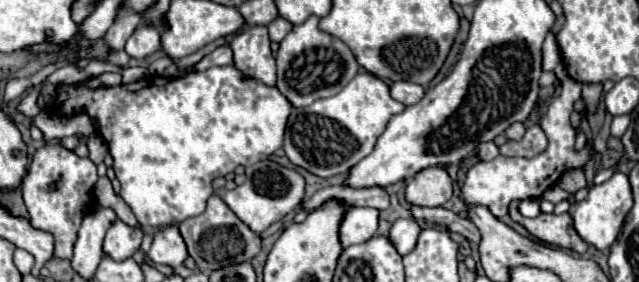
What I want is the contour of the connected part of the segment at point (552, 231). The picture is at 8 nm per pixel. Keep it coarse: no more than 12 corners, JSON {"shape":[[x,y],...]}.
{"shape":[[520,201],[510,203],[510,217],[544,243],[584,253],[570,213],[536,219],[522,217]]}

